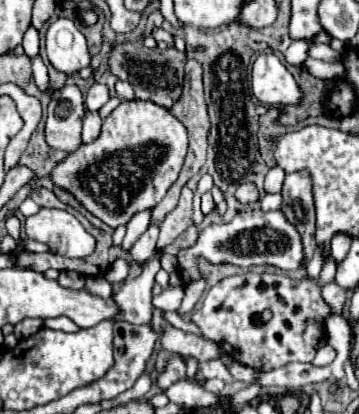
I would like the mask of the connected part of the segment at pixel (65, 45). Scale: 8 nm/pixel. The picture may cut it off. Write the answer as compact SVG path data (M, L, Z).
M56 19L46 31L46 53L56 71L72 75L90 65L90 53L84 43L74 43L72 33L68 37L58 37L58 23L72 23L70 19Z

